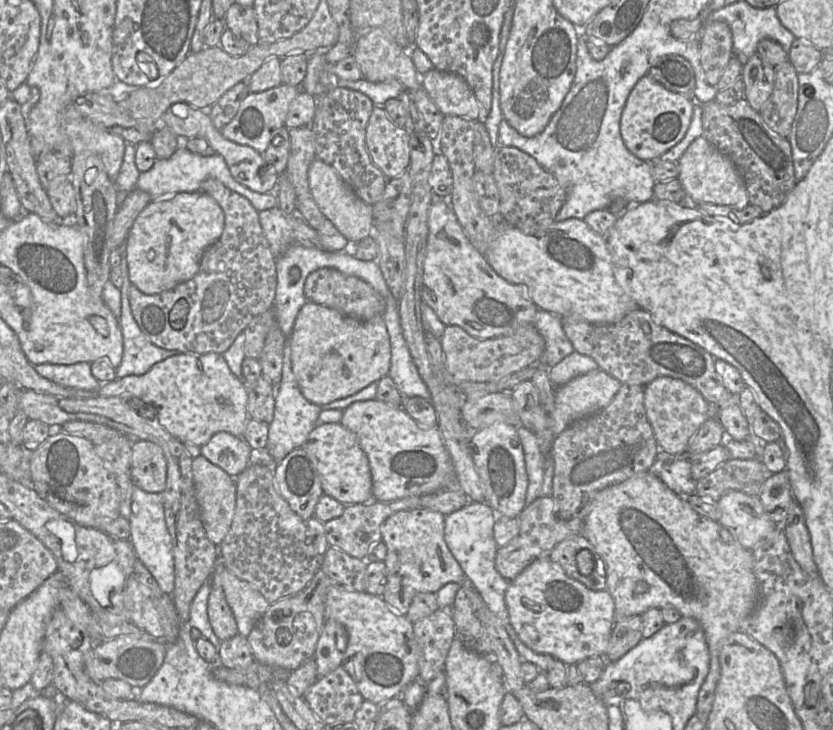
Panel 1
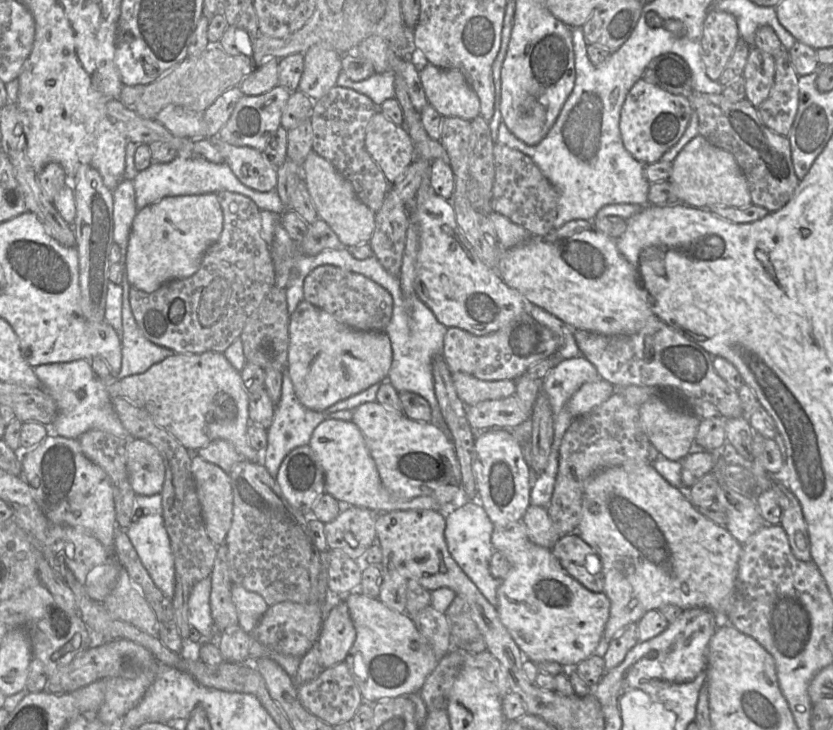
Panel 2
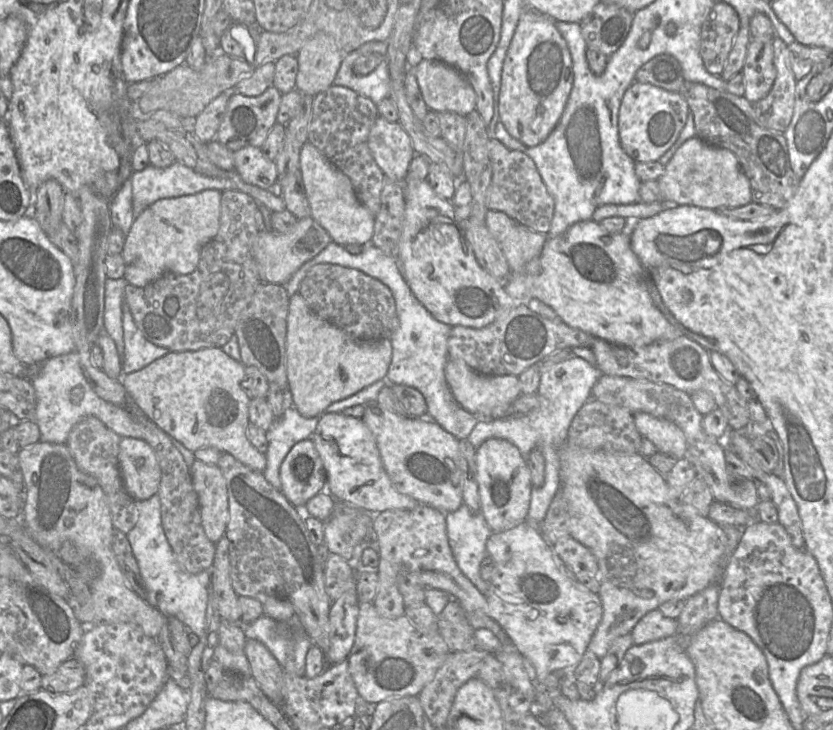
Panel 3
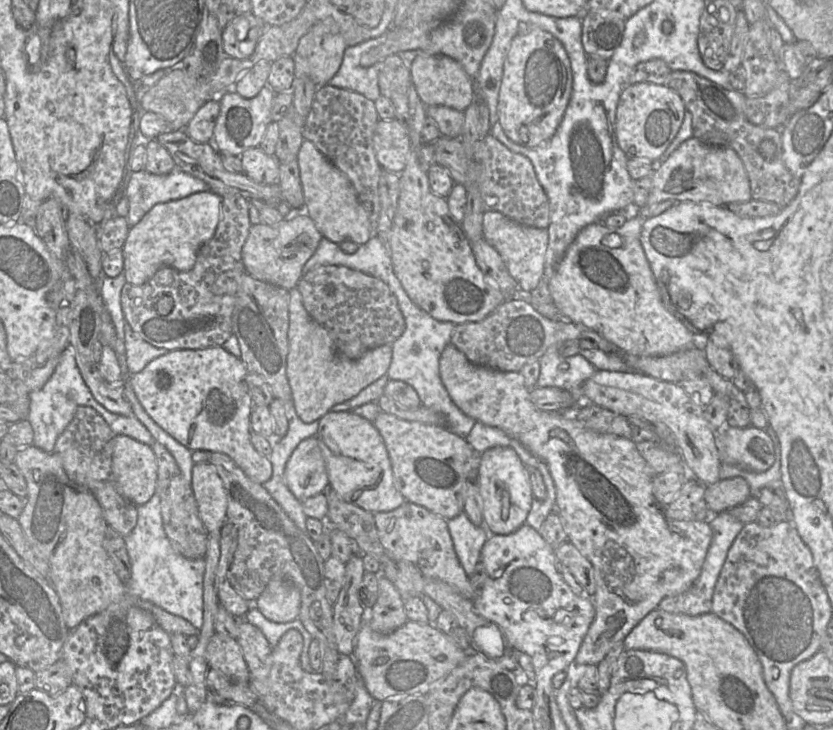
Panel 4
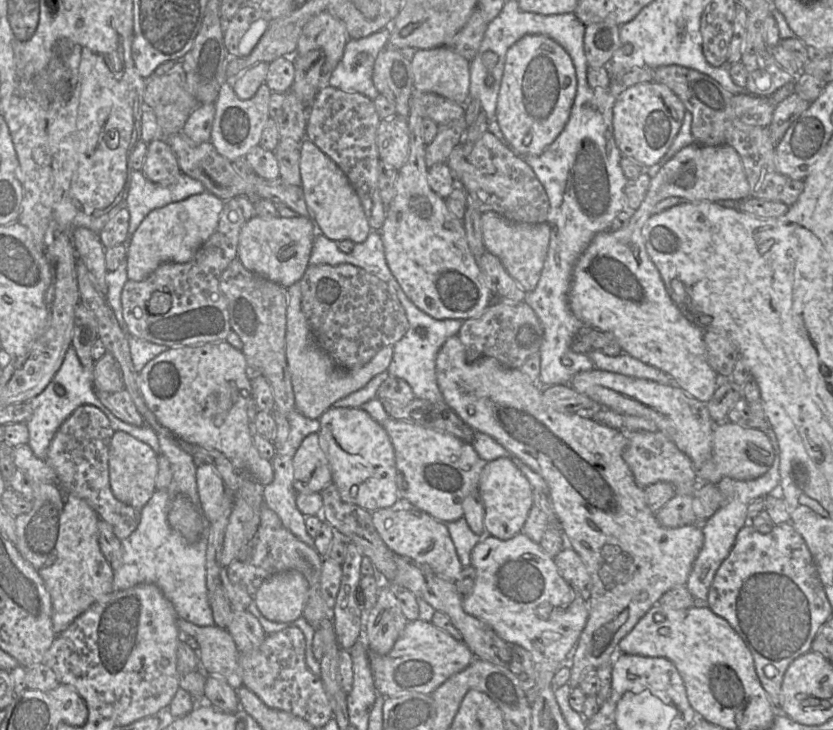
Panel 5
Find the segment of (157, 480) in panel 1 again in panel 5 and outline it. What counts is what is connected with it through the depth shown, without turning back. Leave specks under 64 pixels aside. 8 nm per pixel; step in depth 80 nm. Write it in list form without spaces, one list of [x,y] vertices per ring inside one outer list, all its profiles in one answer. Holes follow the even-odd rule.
[[[115,431],[109,446],[109,479],[114,496],[121,502],[140,510],[156,490],[158,459],[154,450],[146,443],[124,431]]]

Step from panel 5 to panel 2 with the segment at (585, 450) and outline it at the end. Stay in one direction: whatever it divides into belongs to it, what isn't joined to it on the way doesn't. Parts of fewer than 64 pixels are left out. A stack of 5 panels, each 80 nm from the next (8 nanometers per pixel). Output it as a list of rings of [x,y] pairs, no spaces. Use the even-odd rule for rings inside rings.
[[[462,372],[451,373],[451,378],[457,395],[465,406],[515,394],[515,380],[485,381]],[[648,462],[640,466],[615,466],[594,473],[586,481],[584,487],[582,497],[582,516],[576,528],[576,532],[591,548],[595,550],[601,560],[602,574],[604,577],[603,593],[610,601],[609,618],[604,628],[601,648],[606,646],[626,625],[637,623],[646,612],[654,609],[659,610],[660,607],[667,604],[679,606],[683,610],[691,608],[707,608],[716,615],[719,619],[719,624],[726,623],[726,617],[730,610],[730,605],[734,595],[742,544],[730,534],[726,527],[714,523],[702,515],[691,503],[685,491],[669,484],[657,472],[651,463]]]

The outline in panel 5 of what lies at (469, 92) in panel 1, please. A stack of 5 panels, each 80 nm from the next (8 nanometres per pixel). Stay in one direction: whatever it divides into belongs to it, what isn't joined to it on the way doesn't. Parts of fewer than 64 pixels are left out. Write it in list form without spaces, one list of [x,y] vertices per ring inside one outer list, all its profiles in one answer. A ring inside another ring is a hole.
[[[447,46],[433,49],[419,49],[412,61],[413,90],[434,93],[446,99],[463,104],[469,99],[470,61]]]

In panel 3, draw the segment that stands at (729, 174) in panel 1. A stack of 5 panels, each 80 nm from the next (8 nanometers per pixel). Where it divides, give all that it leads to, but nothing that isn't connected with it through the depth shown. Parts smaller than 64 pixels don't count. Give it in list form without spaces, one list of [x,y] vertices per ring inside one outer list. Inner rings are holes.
[[[697,136],[681,144],[664,165],[664,172],[657,182],[661,199],[668,204],[693,205],[715,210],[720,207],[739,207],[752,201],[749,180],[735,154]]]

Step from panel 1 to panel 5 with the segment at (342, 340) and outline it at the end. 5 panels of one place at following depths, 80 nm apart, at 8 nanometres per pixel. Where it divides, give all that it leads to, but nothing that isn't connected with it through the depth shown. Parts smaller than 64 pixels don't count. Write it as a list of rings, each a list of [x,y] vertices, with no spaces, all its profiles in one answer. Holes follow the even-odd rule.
[[[300,283],[287,288],[285,352],[295,398],[295,408],[309,419],[319,419],[333,404],[364,387],[373,377],[387,371],[393,346],[385,346],[364,366],[342,370],[316,343],[301,307]]]

